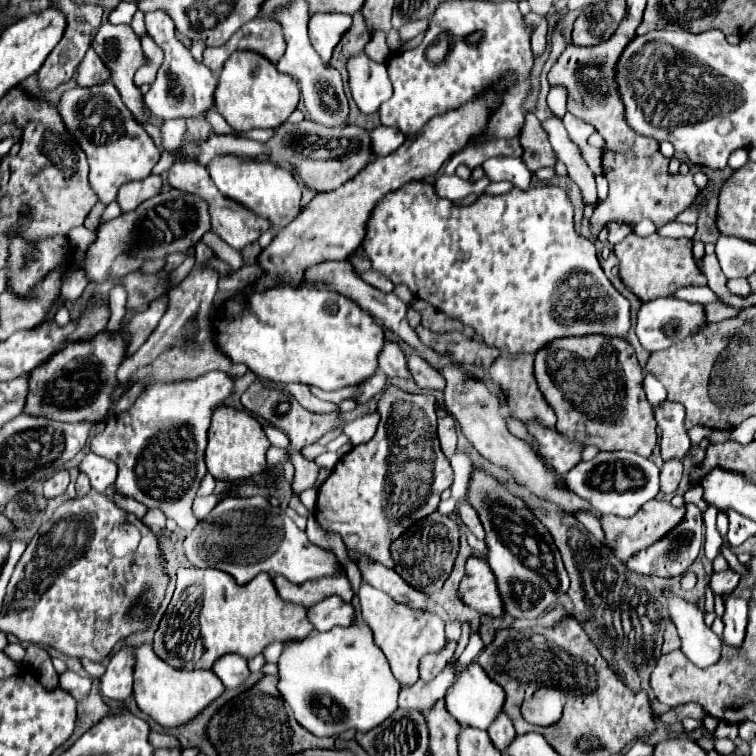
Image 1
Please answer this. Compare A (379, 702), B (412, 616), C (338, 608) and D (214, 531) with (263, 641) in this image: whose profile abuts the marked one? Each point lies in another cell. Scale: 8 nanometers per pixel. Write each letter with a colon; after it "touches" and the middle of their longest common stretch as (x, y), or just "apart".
A: touches (302, 638)
B: apart
C: touches (309, 620)
D: touches (240, 582)

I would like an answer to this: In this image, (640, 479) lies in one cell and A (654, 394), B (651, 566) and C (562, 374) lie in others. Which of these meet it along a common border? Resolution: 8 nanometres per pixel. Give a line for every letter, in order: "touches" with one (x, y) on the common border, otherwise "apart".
A: apart
B: apart
C: touches (625, 450)

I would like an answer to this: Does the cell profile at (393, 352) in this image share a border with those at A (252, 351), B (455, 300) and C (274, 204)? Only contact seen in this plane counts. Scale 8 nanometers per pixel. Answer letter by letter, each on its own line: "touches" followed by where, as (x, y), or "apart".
A: touches (380, 354)
B: apart
C: apart

